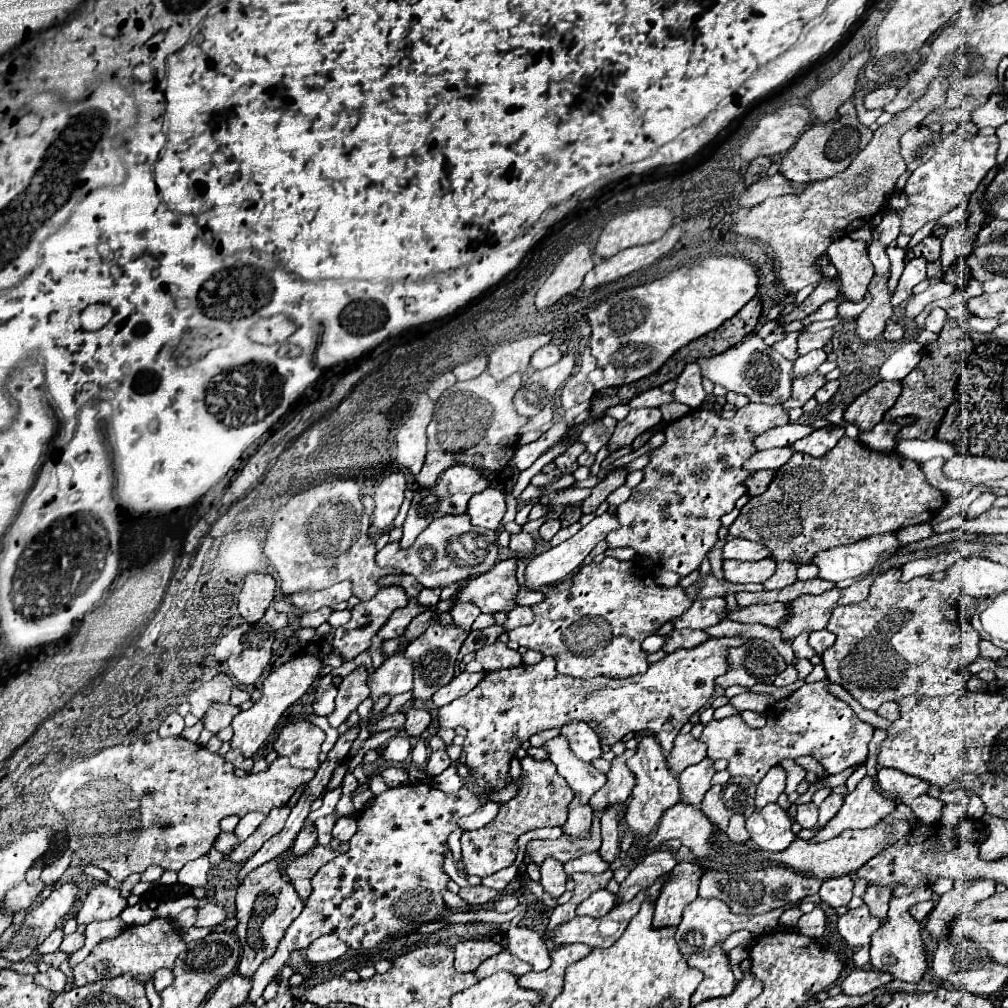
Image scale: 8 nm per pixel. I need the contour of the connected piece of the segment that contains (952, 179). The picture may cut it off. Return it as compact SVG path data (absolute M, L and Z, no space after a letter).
M947 135L941 141L941 145L937 147L935 155L911 173L911 177L903 189L907 195L907 205L903 211L899 211L901 221L899 221L899 215L895 213L885 215L879 225L879 231L881 231L879 241L883 245L889 245L891 241L895 241L899 235L899 225L901 225L903 235L913 235L927 221L945 215L947 211L955 209L961 203L967 203L969 197L973 195L973 191L983 181L983 177L997 163L997 142L999 141L996 135L975 135L971 139L953 139L953 135Z

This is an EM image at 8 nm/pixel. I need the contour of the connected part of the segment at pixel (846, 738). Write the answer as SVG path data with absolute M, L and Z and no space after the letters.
M823 679L803 685L791 697L777 701L767 711L767 725L761 729L751 729L739 715L709 721L699 737L709 747L707 757L727 759L727 771L731 775L749 777L755 785L773 765L779 765L781 759L797 759L801 755L815 757L829 775L861 765L867 759L867 745L873 737L873 727L857 719L845 701L833 697L825 689L827 683L829 681Z

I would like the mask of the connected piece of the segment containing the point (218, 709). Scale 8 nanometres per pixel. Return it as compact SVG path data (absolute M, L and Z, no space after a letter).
M213 703L213 707L209 707L209 711L205 713L201 721L205 729L209 729L211 733L219 733L223 727L231 725L237 713L239 713L239 707L233 707L229 703Z

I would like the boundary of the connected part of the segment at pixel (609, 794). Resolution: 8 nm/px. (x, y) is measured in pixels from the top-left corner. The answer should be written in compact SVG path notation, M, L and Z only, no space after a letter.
M625 751L623 755L611 761L611 769L607 773L607 783L589 799L593 811L601 811L611 803L625 803L629 799L629 791L633 789L633 773L627 767L627 759L633 757L635 751Z

